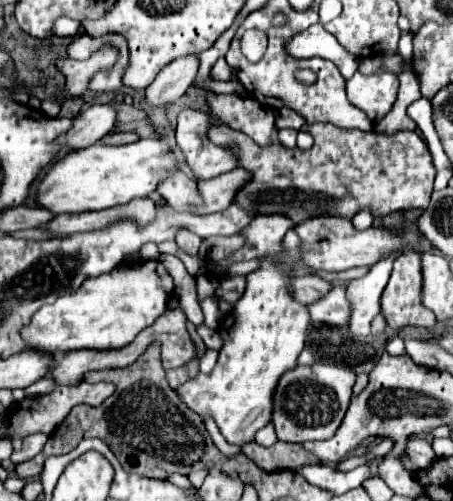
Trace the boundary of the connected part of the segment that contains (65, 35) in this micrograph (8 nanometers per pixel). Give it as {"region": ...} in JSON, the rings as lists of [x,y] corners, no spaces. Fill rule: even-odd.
{"region":[[[62,17],[54,23],[54,35],[58,39],[74,39],[74,37],[80,35],[80,23],[74,21],[74,19]]]}

